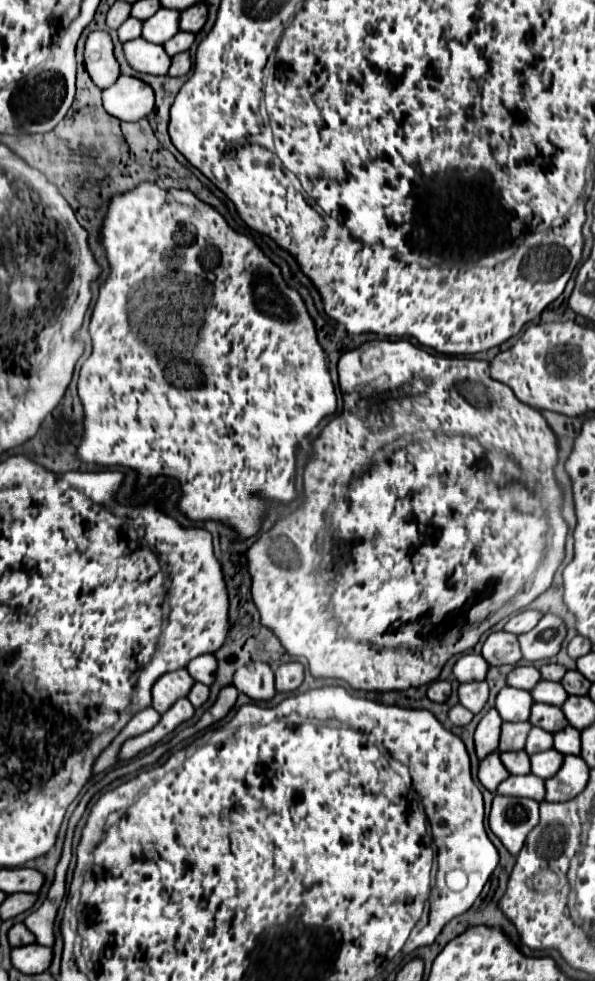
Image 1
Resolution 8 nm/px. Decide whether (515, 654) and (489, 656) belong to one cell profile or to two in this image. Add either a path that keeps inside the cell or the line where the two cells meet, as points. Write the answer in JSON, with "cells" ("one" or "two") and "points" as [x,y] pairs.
{"cells":"one","points":[[508,659]]}

